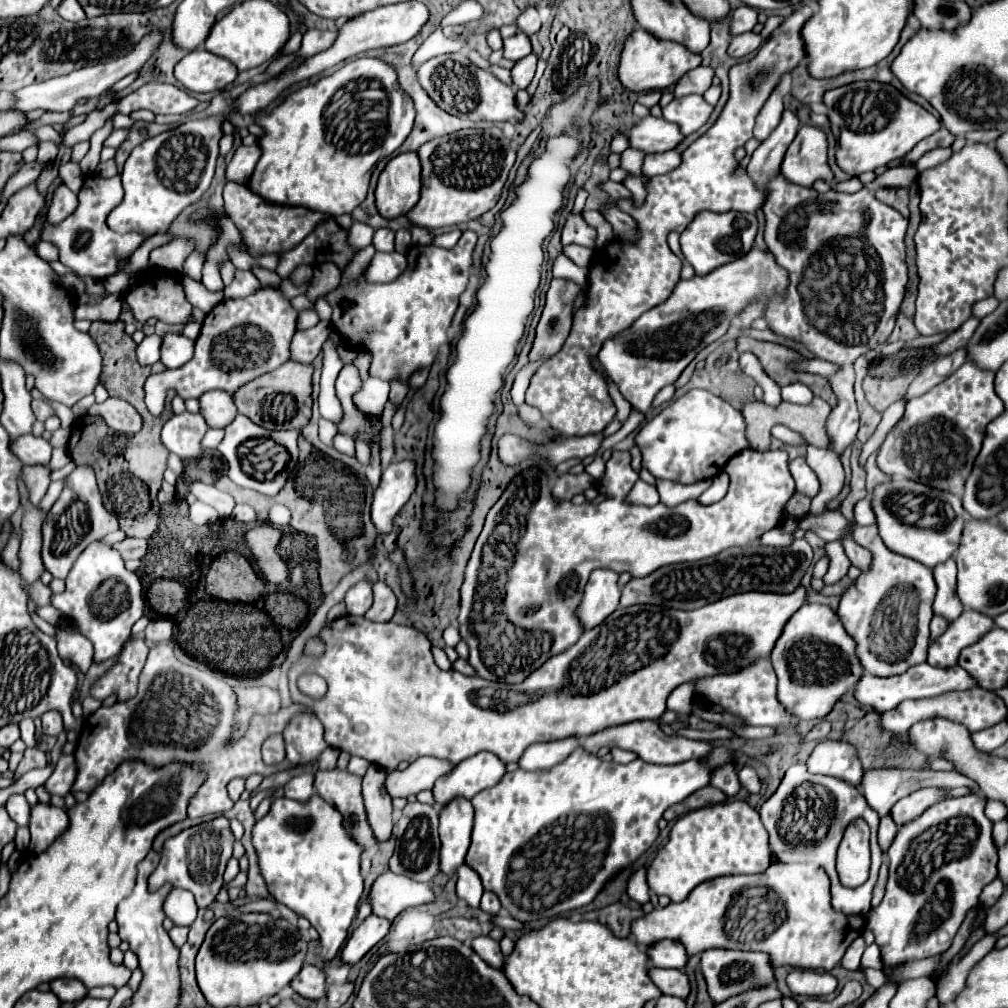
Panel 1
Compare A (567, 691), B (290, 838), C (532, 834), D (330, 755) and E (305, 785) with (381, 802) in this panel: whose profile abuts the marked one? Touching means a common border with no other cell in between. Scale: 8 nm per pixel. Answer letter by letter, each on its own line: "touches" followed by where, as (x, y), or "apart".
A: touches (380, 766)
B: apart
C: apart
D: apart
E: apart

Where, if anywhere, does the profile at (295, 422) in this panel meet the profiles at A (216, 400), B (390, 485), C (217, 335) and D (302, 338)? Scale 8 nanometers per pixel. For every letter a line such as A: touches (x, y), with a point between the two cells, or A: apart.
A: touches (234, 403)
B: apart
C: touches (260, 376)
D: touches (300, 362)

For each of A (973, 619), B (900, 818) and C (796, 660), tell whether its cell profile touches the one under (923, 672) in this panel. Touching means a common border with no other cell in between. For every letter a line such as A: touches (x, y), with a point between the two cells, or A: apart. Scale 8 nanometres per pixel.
A: touches (940, 666)
B: apart
C: touches (857, 681)

